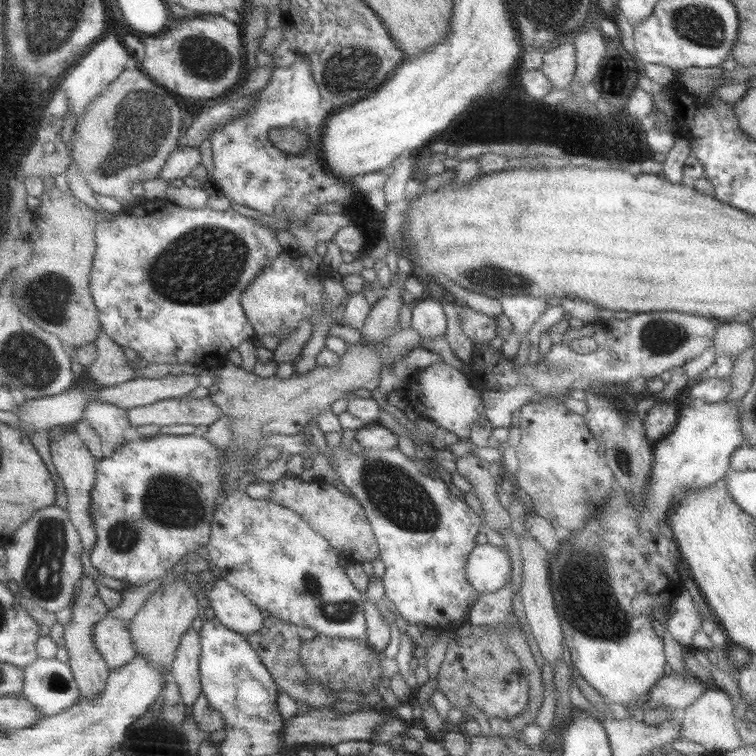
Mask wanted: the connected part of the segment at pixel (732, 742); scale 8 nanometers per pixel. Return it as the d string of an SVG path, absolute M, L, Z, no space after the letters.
M710 688L704 691L692 704L680 710L681 727L677 738L700 743L708 751L721 753L742 747L744 744L737 730L734 709L729 696L721 688Z

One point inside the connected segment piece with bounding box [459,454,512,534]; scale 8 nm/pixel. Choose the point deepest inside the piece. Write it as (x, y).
(487, 487)

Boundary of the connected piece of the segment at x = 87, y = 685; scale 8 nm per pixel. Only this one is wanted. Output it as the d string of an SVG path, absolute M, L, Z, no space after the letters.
M85 576L82 580L82 592L74 604L75 617L72 624L66 626L66 648L69 652L69 664L76 674L83 698L96 698L107 690L111 682L112 668L100 652L95 643L95 626L110 615L110 608L106 606L104 598L100 596L98 581Z

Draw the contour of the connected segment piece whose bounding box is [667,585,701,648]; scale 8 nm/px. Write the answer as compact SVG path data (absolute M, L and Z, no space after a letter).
M684 585L672 604L677 606L678 611L669 616L667 630L674 640L677 640L684 647L691 648L692 636L696 631L701 630L698 607L694 605L692 596Z

